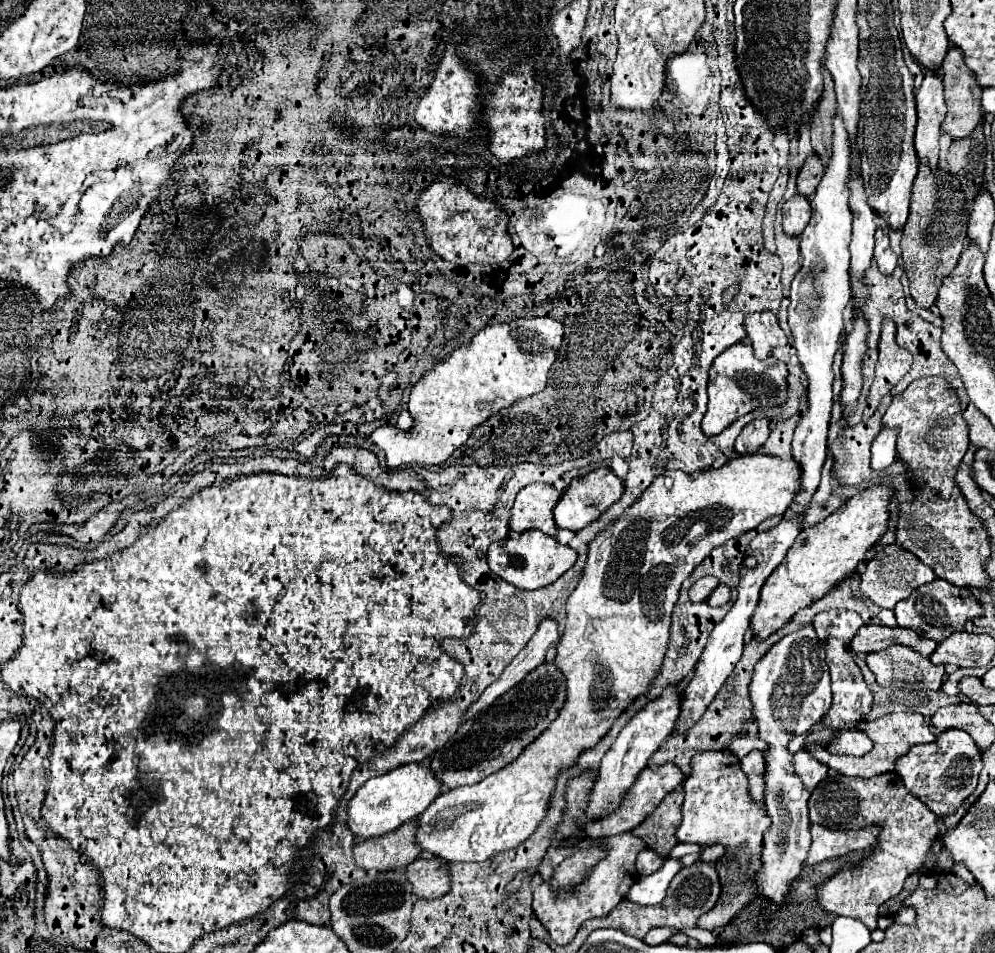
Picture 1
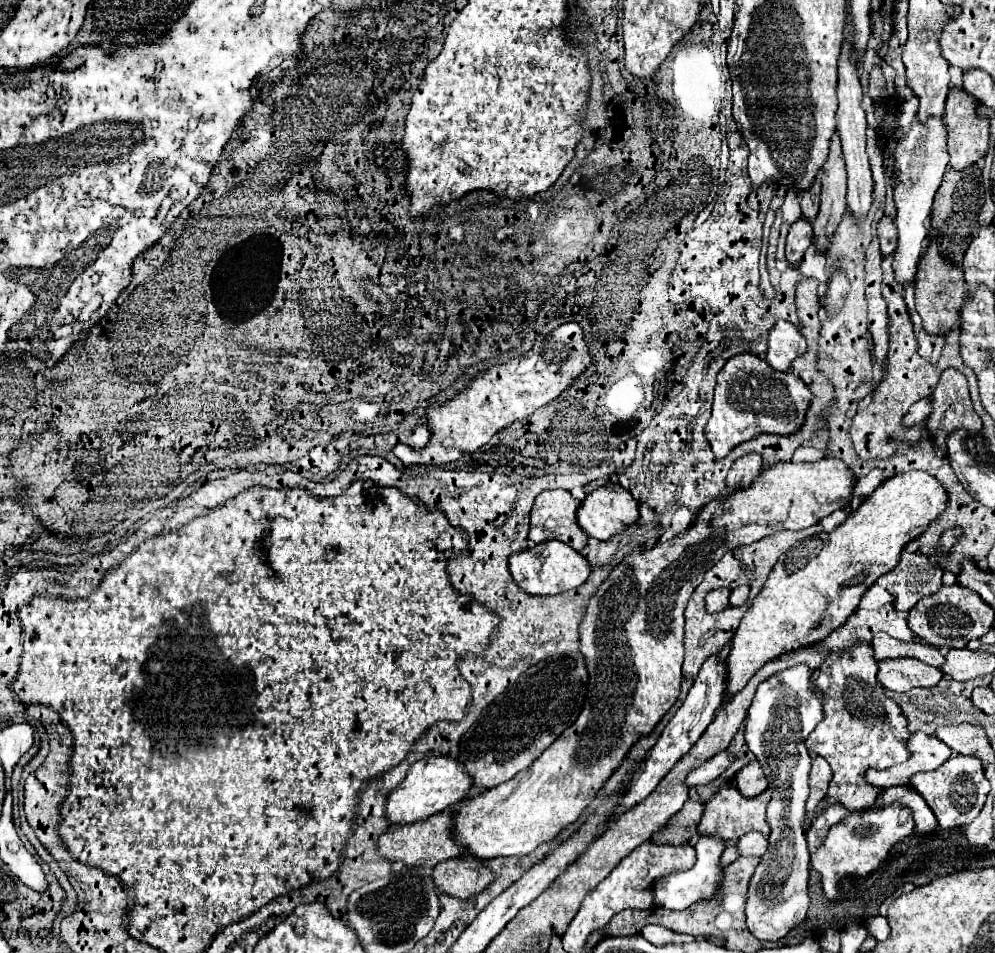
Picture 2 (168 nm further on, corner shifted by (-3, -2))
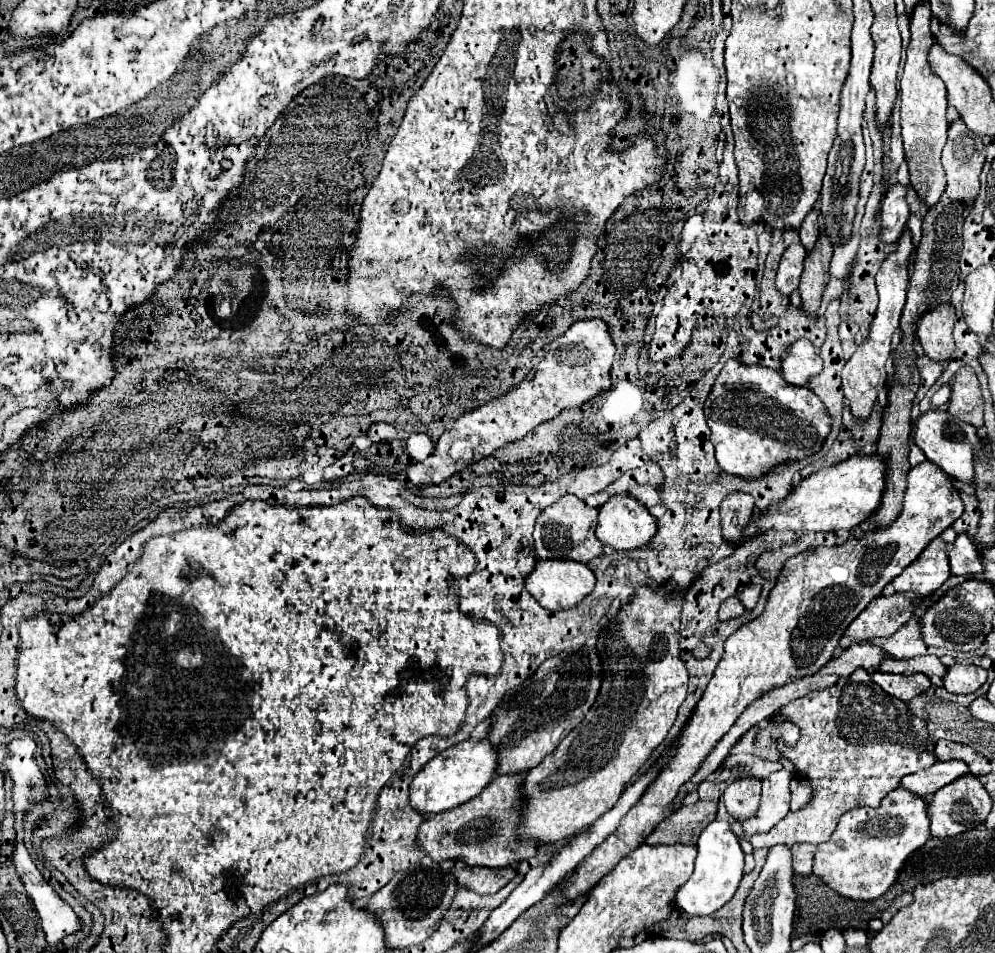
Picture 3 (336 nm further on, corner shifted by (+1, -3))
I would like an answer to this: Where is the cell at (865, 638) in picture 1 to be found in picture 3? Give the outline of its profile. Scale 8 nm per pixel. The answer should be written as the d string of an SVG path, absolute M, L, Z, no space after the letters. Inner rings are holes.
M918 655L918 657L910 657L910 659L894 659L894 657L886 657L880 663L880 671L884 673L924 673L928 677L938 675L942 677L946 673L946 667L942 665L942 661L936 655Z

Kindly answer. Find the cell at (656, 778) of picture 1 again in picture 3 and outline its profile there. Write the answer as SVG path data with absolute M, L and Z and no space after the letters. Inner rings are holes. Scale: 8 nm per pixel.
M730 755L720 765L720 771L718 771L714 783L720 783L724 779L740 779L740 777L764 779L766 775L770 775L778 769L782 769L780 761L772 763L772 761L764 761L756 755Z

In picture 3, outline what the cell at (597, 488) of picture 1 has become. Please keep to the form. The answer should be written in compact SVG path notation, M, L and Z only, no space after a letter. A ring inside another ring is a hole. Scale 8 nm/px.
M612 495L598 509L596 537L612 549L646 545L656 533L656 519L630 495Z

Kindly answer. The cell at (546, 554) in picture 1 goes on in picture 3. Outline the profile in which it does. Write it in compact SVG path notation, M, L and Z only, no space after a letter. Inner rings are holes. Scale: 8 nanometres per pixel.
M548 559L548 561L536 561L536 567L524 579L524 587L542 607L558 611L558 609L570 609L580 599L584 599L594 589L594 581L596 577L586 563L572 559Z

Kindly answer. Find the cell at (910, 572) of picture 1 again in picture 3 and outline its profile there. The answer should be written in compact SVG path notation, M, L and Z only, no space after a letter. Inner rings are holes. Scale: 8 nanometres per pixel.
M934 539L908 569L904 569L898 577L892 579L892 585L898 593L918 593L920 597L928 597L942 587L942 583L950 577L950 565L946 555L946 543L942 539Z

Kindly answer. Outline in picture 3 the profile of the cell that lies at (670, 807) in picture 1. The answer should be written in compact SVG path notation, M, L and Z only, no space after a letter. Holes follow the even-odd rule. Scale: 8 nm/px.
M696 801L692 805L682 805L668 819L664 819L646 839L648 845L660 843L684 843L696 845L700 831L706 829L716 817L714 801Z

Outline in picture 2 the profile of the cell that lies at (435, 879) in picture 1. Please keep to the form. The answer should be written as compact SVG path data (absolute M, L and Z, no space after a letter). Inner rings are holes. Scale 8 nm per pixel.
M466 856L462 860L446 860L434 868L436 886L456 898L472 898L480 894L488 884L494 882L494 872L482 866L476 858Z

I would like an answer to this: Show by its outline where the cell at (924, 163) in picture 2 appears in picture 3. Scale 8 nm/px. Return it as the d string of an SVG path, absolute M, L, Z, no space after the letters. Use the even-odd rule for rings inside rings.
M904 227L904 233L898 239L898 249L886 257L882 263L878 275L876 275L876 285L878 285L878 297L880 305L876 311L876 317L872 321L868 339L860 343L856 353L846 361L842 369L842 387L844 395L850 399L850 409L854 417L868 417L872 405L876 403L878 391L886 385L886 361L892 353L892 339L900 323L902 307L906 303L906 289L908 289L908 279L910 279L910 265L912 265L912 253L914 253L914 241L912 233L908 227Z

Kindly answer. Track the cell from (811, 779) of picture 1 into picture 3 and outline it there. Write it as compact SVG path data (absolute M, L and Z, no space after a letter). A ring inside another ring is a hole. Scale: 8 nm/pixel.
M794 777L792 779L790 793L792 793L790 811L802 809L802 805L808 805L808 801L812 799L812 787L808 785L808 781L804 781L804 777Z

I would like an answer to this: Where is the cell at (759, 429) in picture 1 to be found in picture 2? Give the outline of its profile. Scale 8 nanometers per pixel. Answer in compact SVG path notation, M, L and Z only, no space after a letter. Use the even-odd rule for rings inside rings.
M748 454L748 456L736 460L736 466L732 466L732 470L728 472L728 478L726 478L726 492L730 494L732 490L748 488L760 470L762 470L760 454Z

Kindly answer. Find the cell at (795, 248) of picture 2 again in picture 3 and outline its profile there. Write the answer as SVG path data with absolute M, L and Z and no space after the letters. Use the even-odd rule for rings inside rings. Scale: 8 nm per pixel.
M792 243L784 251L782 261L778 265L778 273L776 273L776 287L782 295L792 295L798 289L804 257L806 257L806 249L800 243Z

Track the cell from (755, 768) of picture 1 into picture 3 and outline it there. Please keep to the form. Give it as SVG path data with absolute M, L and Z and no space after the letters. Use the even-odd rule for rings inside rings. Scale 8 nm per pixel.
M756 777L738 779L738 781L730 783L722 795L722 801L724 801L728 813L736 819L738 817L752 817L758 809L758 803L760 803L760 787L762 787L762 781Z

